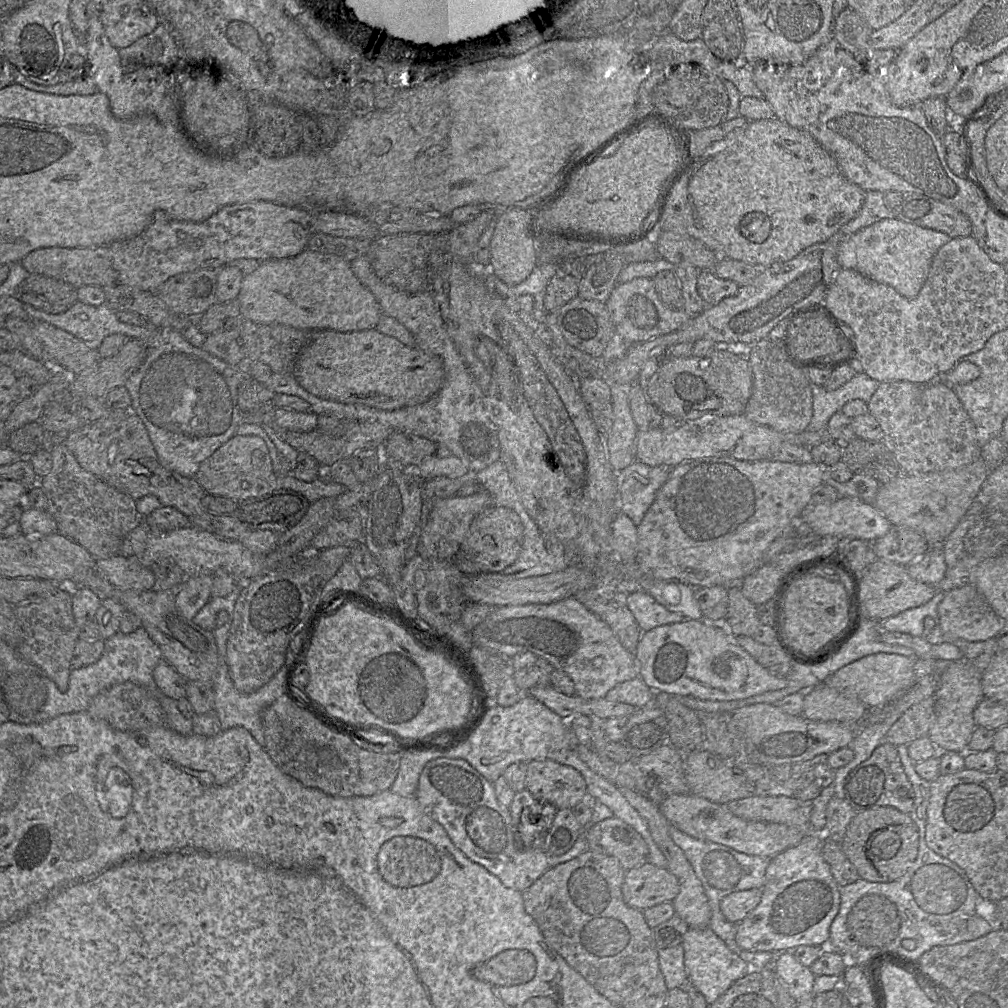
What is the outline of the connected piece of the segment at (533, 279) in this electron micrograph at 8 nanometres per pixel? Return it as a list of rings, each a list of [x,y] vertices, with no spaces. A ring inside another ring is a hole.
[[[549,263],[549,264],[537,264],[531,275],[521,282],[518,285],[515,286],[510,286],[506,283],[504,283],[501,279],[500,282],[496,281],[497,283],[497,289],[496,293],[491,293],[491,294],[496,294],[499,295],[499,293],[506,292],[506,295],[499,296],[514,312],[517,313],[518,315],[518,303],[517,303],[517,298],[523,296],[523,295],[530,295],[532,296],[534,300],[534,318],[540,322],[540,323],[546,323],[546,317],[548,312],[545,309],[544,306],[544,299],[546,295],[546,289],[547,285],[550,281],[550,279],[555,275],[556,271],[558,270],[559,263]]]

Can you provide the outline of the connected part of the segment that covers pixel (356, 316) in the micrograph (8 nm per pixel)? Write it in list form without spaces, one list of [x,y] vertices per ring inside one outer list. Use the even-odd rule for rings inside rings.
[[[304,249],[294,257],[261,261],[252,273],[244,276],[239,294],[241,317],[260,324],[284,324],[300,330],[330,329],[338,332],[354,332],[374,329],[382,314],[371,293],[355,276],[350,263],[340,256]]]

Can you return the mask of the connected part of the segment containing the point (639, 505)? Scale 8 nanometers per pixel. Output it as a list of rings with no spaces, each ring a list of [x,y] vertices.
[[[634,460],[618,472],[617,511],[631,519],[636,527],[639,526],[672,469],[668,465],[651,467]]]

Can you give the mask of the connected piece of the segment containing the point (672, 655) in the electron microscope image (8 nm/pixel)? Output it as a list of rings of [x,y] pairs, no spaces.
[[[688,620],[643,632],[634,655],[639,664],[639,677],[648,687],[676,697],[733,701],[788,685],[786,678],[769,672],[736,643],[736,636],[727,630],[724,620]]]

